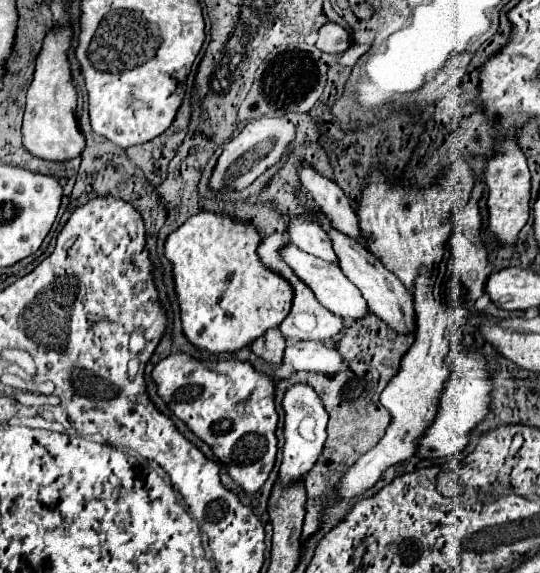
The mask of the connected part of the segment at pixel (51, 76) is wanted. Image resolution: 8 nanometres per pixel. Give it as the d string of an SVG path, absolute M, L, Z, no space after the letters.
M68 16L62 20L60 32L50 32L42 46L42 52L36 60L34 82L28 88L26 112L22 124L22 144L24 148L46 162L66 162L74 160L84 150L84 134L80 132L76 118L76 90L70 82L70 64L66 58L66 50L70 48L70 22Z

